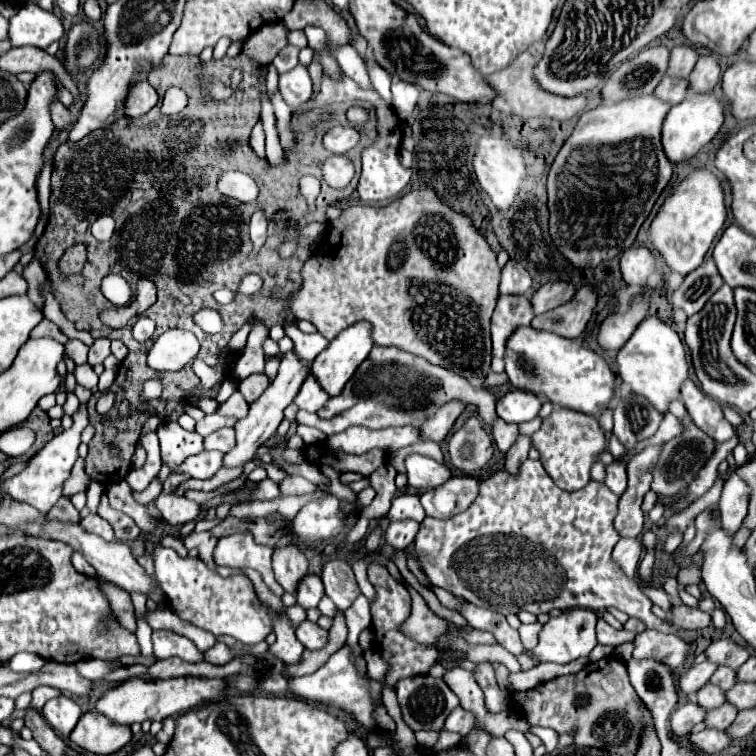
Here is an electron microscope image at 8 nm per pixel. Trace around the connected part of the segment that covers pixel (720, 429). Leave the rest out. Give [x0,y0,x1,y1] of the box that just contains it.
[682,380,736,442]

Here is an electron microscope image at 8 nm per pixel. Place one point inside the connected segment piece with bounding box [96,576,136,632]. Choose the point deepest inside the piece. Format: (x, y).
(121, 603)

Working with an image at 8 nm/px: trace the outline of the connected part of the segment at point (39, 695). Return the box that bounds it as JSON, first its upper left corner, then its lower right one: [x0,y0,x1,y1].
[32,686,62,712]

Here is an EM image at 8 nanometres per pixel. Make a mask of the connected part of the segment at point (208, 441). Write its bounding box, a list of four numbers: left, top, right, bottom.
[204,428,234,452]

